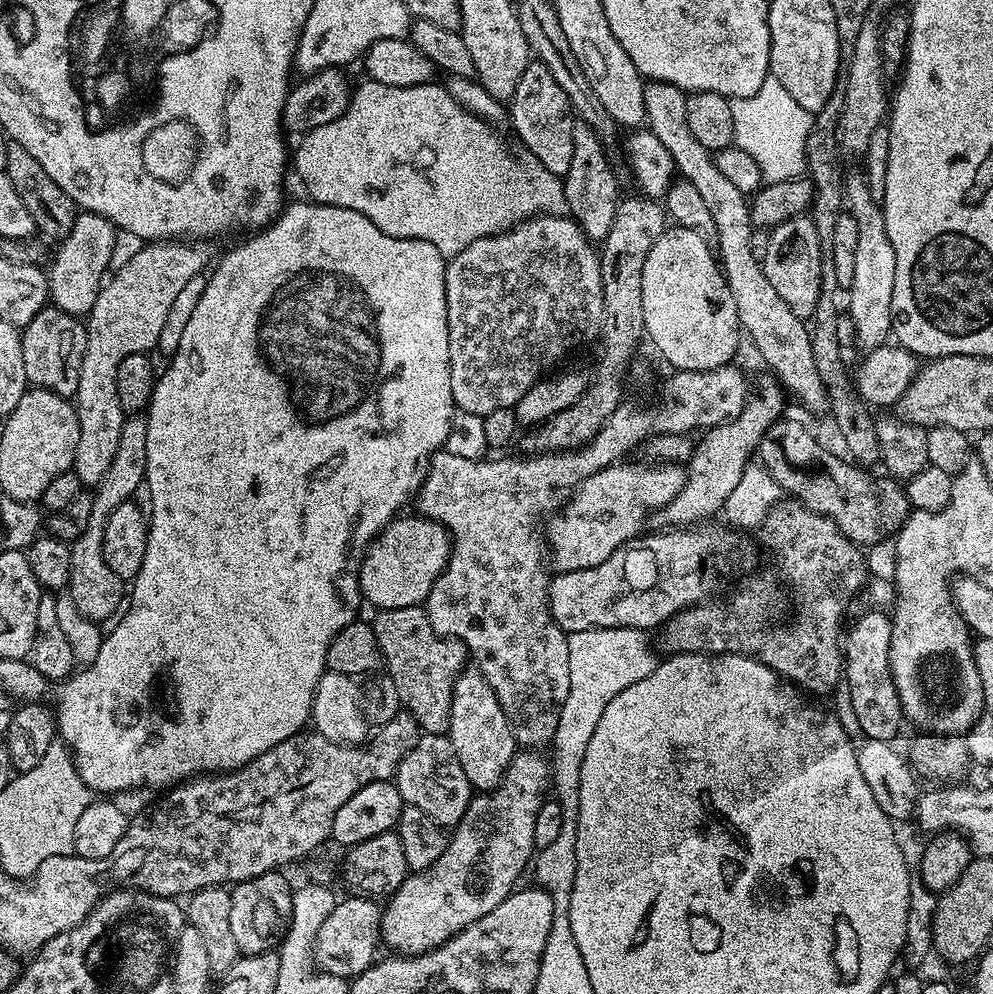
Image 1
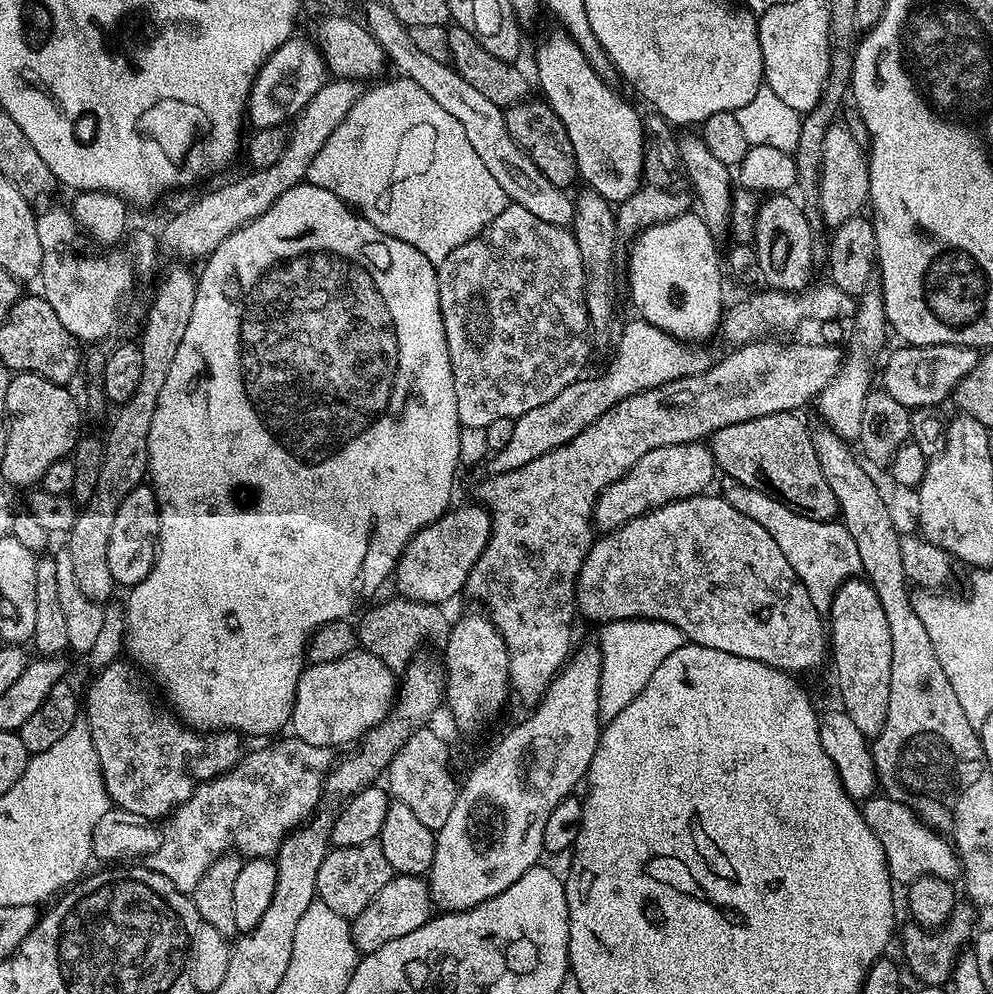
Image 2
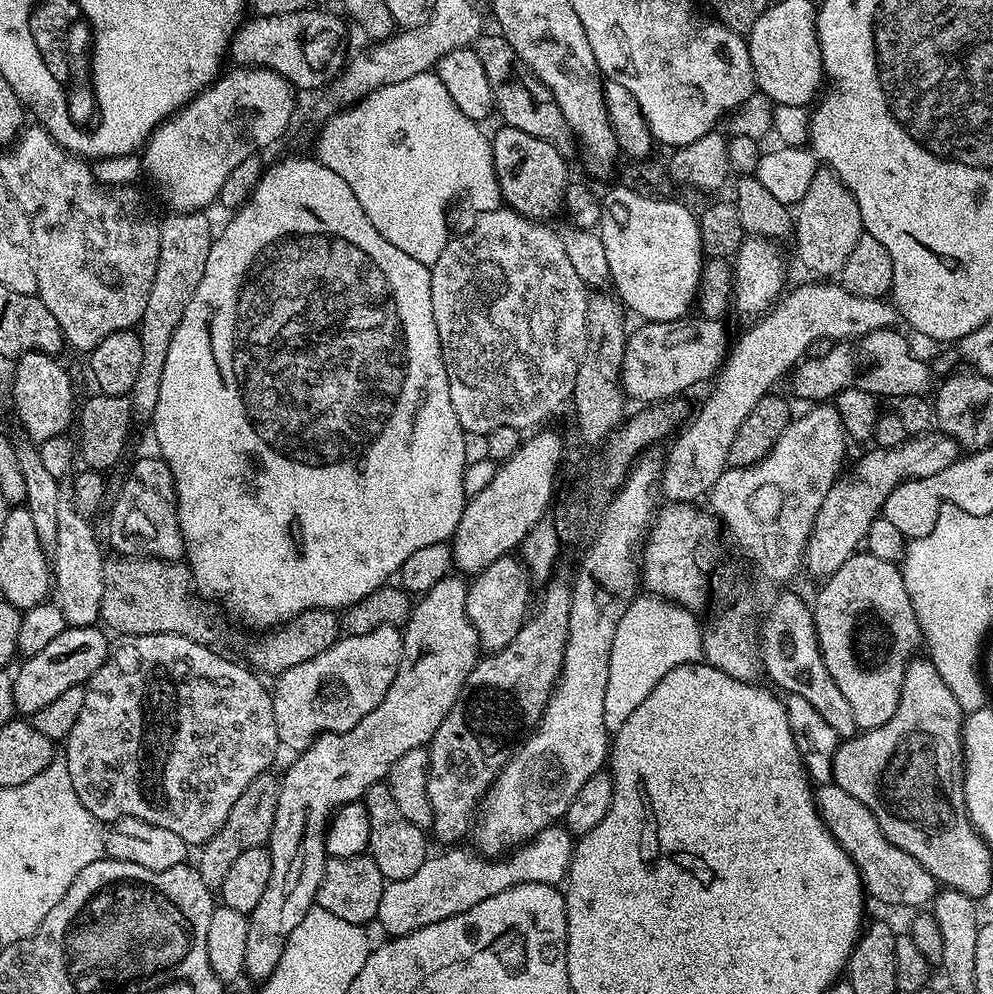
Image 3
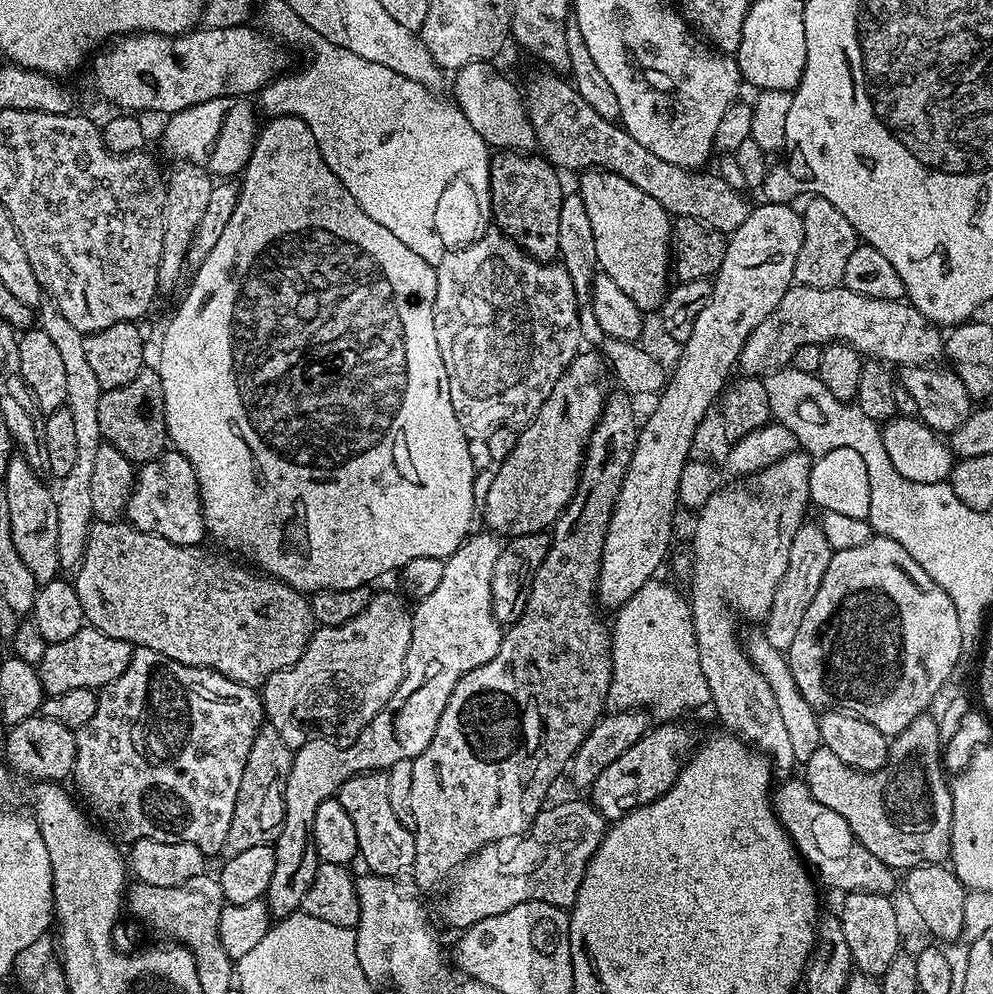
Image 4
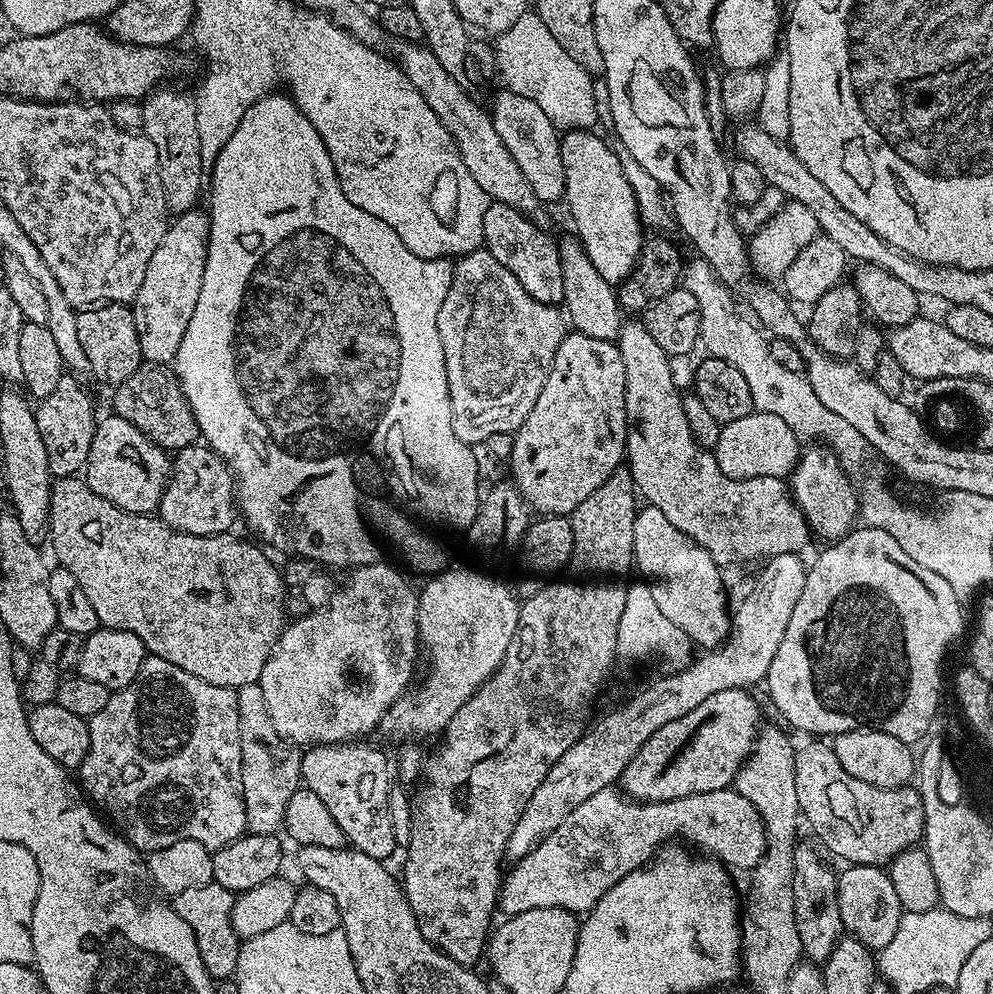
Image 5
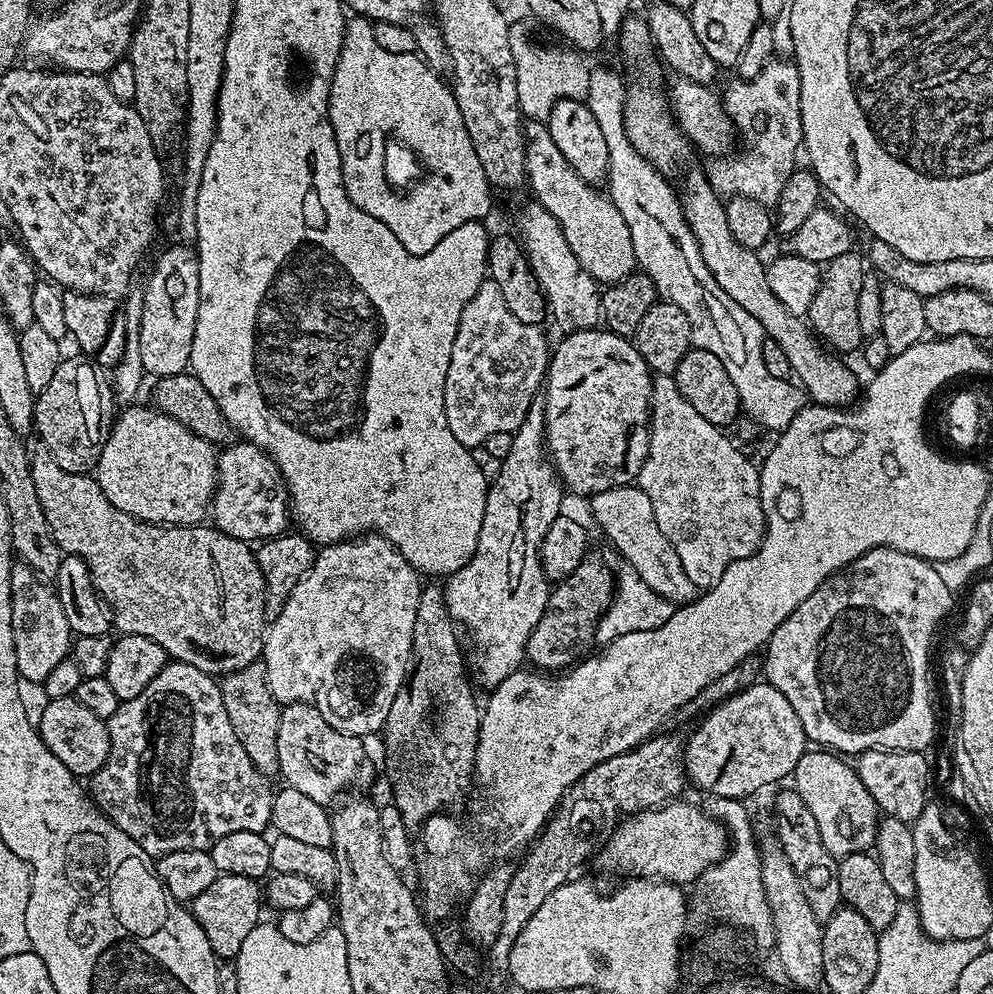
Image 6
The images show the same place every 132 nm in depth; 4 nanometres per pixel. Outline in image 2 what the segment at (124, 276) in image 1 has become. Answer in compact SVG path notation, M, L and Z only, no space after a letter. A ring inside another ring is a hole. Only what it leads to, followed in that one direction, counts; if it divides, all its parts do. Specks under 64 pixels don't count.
M329 79L328 83L322 86L322 90L318 90L318 94L314 94L314 98L310 98L310 102L306 102L306 106L291 121L288 144L278 162L274 162L274 166L266 166L266 170L249 171L249 176L240 176L221 188L210 189L189 208L178 213L164 229L159 229L159 247L176 256L172 258L179 258L184 262L196 259L199 261L218 250L218 246L222 246L222 242L226 242L226 238L230 238L234 230L266 214L266 210L270 210L270 206L274 206L274 202L278 202L278 198L282 198L286 190L290 190L307 177L310 162L314 162L318 150L344 120L350 106L358 102L361 91L361 85L355 80Z

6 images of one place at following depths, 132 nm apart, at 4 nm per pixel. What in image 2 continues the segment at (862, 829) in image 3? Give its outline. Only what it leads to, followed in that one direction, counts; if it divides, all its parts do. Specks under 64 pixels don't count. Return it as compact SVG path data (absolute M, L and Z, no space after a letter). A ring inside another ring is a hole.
M873 794L863 801L862 811L866 826L874 830L874 838L878 838L882 846L888 872L897 885L913 884L923 876L937 876L952 882L955 876L957 879L961 875L955 848L935 828L928 827L907 804L883 794Z

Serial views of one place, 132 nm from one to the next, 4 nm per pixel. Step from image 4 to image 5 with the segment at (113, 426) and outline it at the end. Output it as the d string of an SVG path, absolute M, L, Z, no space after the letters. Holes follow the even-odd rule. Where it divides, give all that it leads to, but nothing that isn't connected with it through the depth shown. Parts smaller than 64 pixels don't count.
M141 363L140 368L130 374L130 378L115 385L113 392L116 393L112 396L111 411L126 418L130 426L138 426L146 438L163 450L177 452L199 441L201 435L197 419L186 400L180 380L167 365Z

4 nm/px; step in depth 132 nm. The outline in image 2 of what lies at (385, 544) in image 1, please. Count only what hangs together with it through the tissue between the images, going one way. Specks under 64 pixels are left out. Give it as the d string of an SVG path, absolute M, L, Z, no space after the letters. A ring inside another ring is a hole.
M479 503L464 504L461 508L449 507L443 516L434 523L420 528L410 538L404 548L404 555L396 562L394 581L401 597L405 600L417 600L427 604L443 605L444 600L452 600L456 595L464 592L464 584L470 578L470 570L474 570L474 562L478 562L480 555L486 550L486 542L492 536L492 516L488 509Z

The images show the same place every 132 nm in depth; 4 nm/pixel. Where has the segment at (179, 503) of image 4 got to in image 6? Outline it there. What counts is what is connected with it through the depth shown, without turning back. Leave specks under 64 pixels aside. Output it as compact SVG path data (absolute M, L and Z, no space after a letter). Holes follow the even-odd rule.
M236 442L217 455L216 493L210 505L210 520L219 532L249 542L271 540L289 531L288 489L284 486L280 467L261 448Z

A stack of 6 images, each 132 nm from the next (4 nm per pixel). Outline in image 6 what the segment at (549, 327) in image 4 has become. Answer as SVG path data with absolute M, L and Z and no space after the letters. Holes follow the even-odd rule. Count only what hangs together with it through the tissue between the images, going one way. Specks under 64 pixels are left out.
M491 278L485 279L484 284L478 286L474 298L470 298L462 310L450 354L450 370L446 374L446 422L450 422L450 430L458 442L467 448L478 448L484 445L490 434L514 433L520 429L522 418L526 418L526 410L530 410L532 401L537 399L548 375L550 343L544 337L544 330L535 324L518 322L518 318L510 314L510 308L502 299L502 292Z

